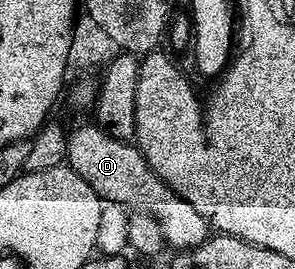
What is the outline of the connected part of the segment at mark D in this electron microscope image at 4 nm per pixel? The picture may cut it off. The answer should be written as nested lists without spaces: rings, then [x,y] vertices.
[[[98,124],[90,125],[79,126],[68,133],[66,165],[77,172],[77,176],[81,176],[81,180],[85,180],[85,184],[89,184],[89,188],[93,188],[93,192],[97,192],[97,196],[104,202],[116,202],[126,206],[128,211],[140,210],[153,216],[153,220],[161,224],[164,243],[170,249],[172,246],[172,251],[182,252],[201,245],[209,237],[209,227],[201,212],[197,212],[189,200],[174,194],[151,171],[138,146],[111,137]]]

